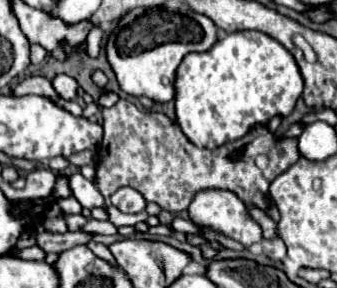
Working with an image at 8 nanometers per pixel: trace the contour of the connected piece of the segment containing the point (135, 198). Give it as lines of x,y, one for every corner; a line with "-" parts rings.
121,187
119,191
115,191
109,201
121,211
121,213
139,213
145,209
145,199
139,191
131,189
131,187

